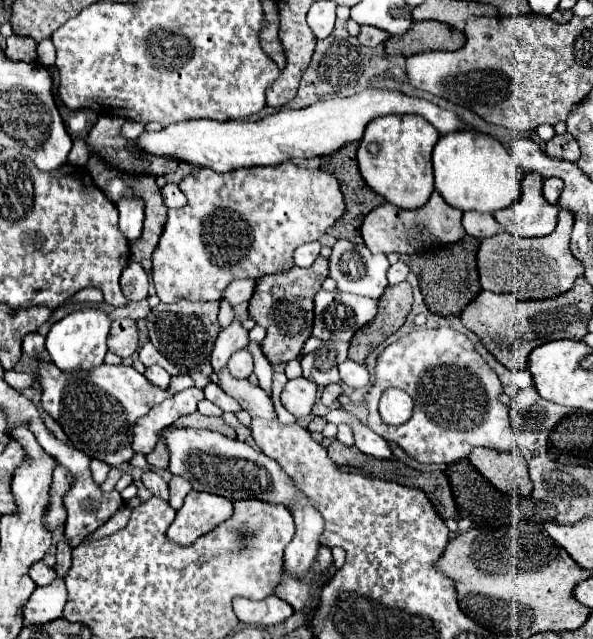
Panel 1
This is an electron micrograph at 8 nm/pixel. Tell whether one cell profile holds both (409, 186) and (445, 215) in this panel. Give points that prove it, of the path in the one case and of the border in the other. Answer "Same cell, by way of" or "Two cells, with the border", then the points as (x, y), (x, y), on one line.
Two cells, with the border (385, 202), (393, 203), (396, 207), (400, 207), (400, 209), (418, 209), (418, 207), (424, 206), (430, 200), (435, 190)

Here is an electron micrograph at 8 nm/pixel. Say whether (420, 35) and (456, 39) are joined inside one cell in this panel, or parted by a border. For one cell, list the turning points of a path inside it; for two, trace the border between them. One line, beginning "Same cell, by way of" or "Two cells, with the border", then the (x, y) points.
Same cell, by way of (438, 40)

